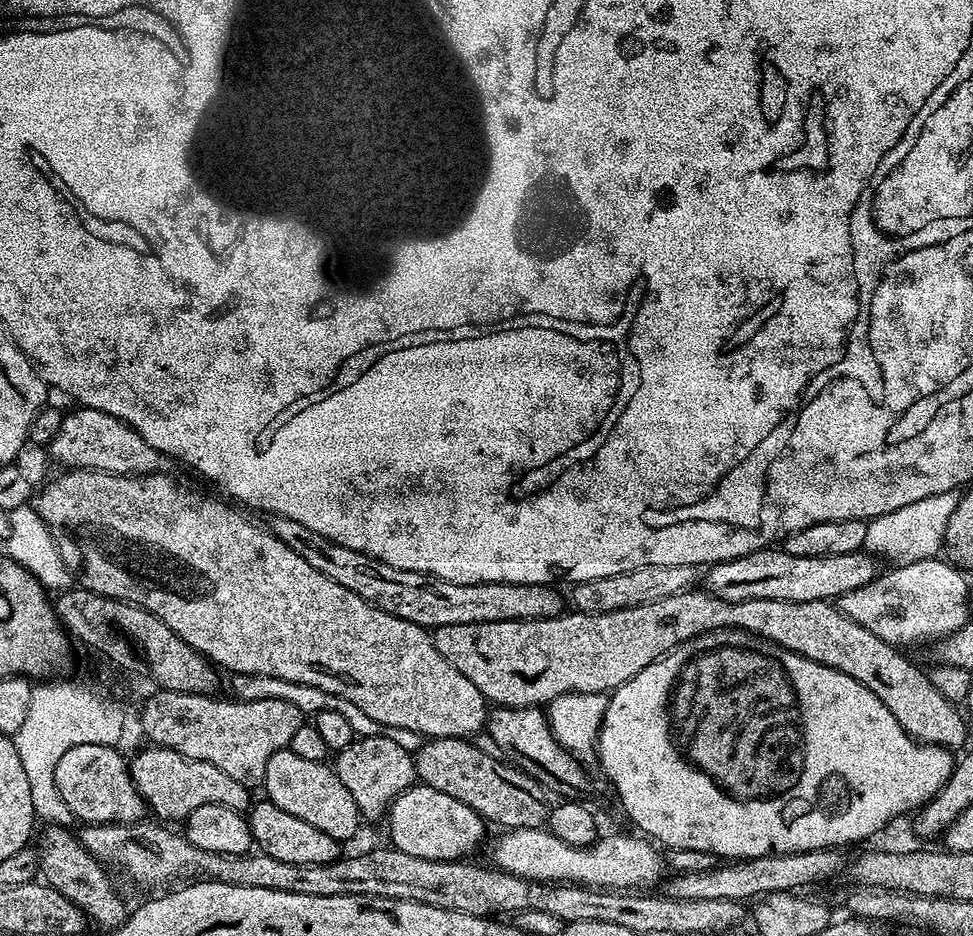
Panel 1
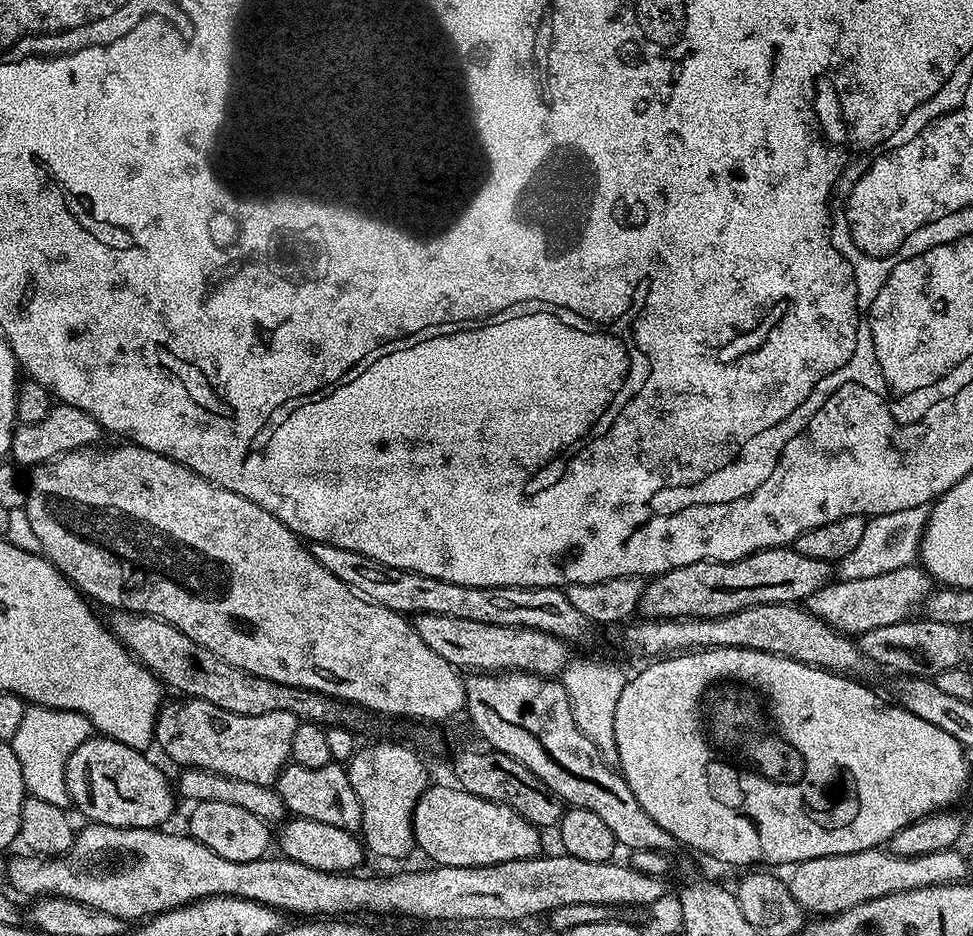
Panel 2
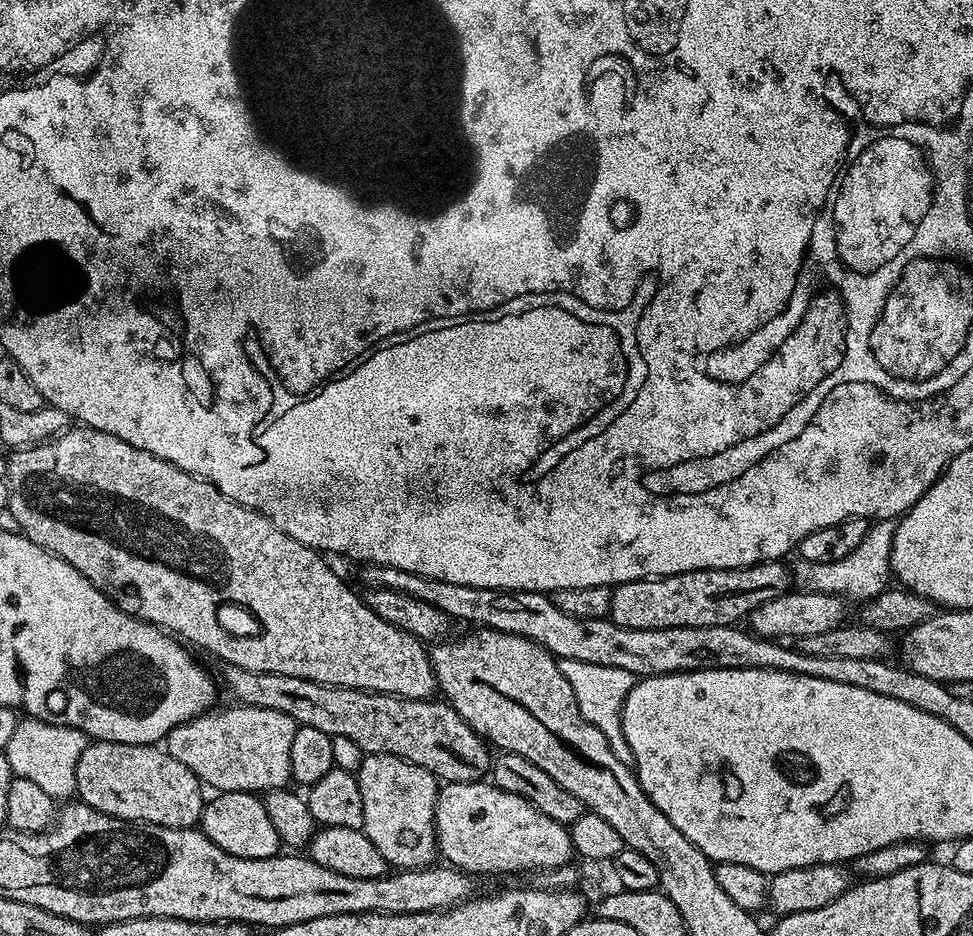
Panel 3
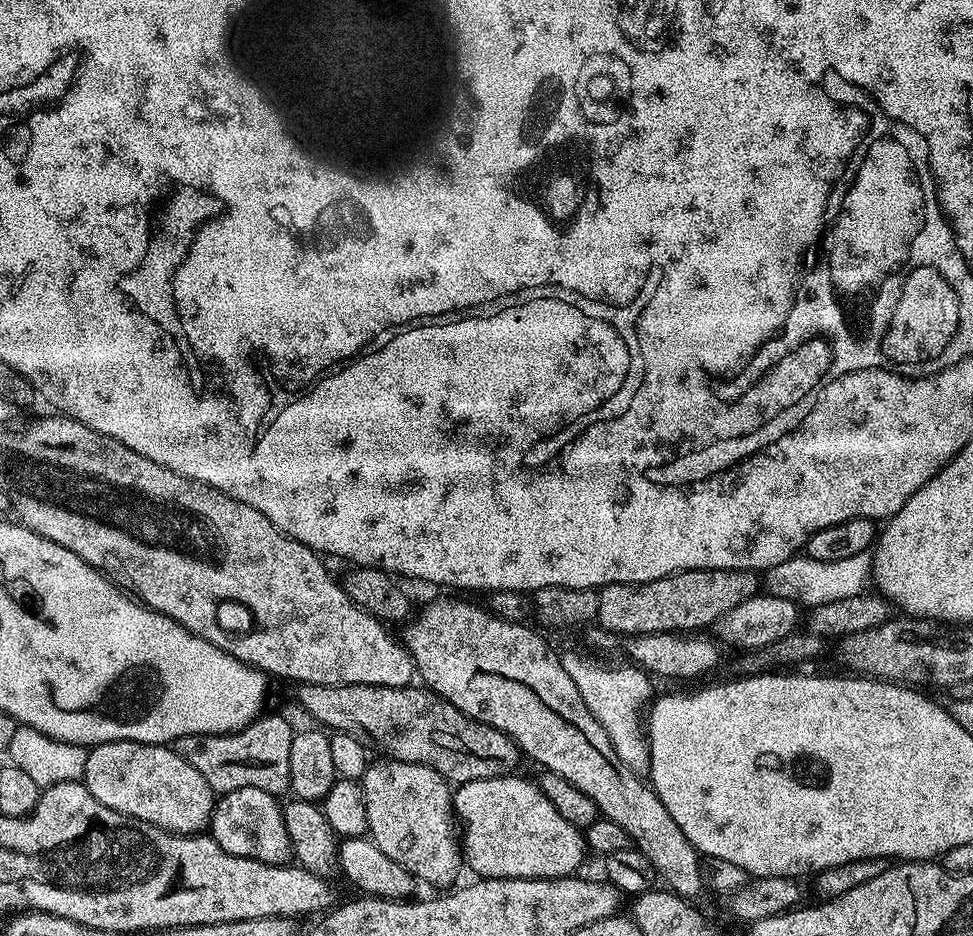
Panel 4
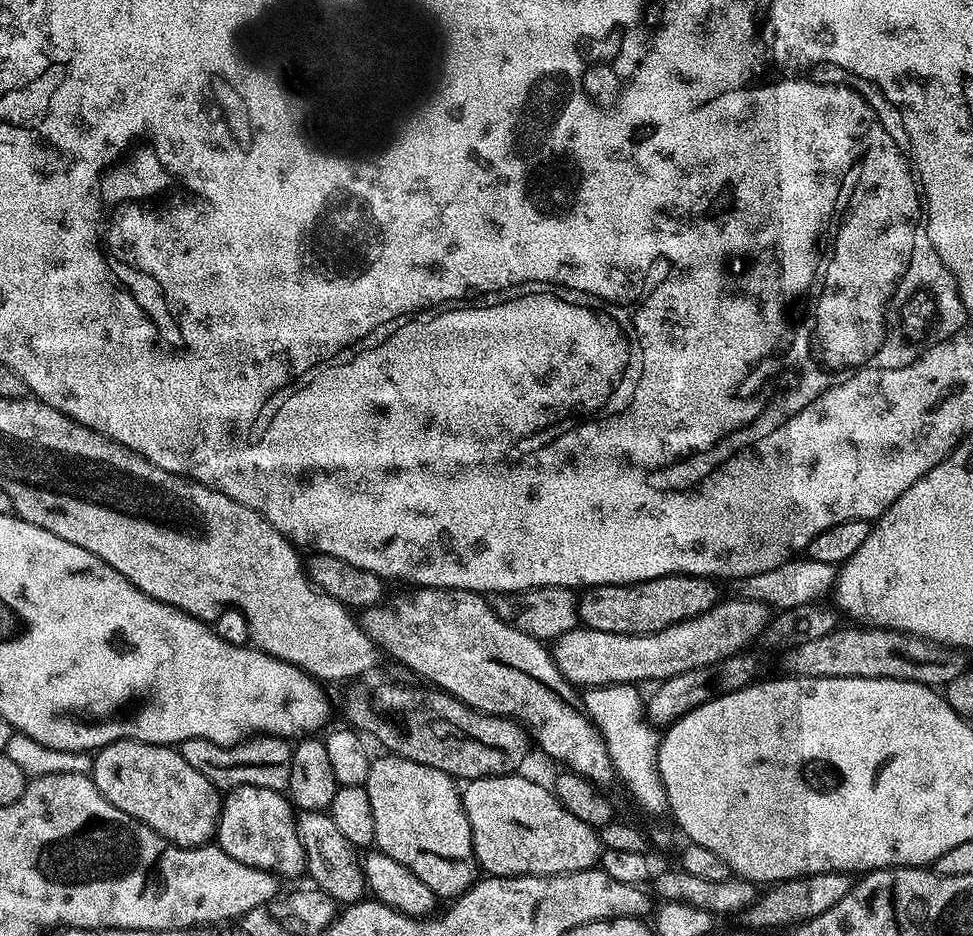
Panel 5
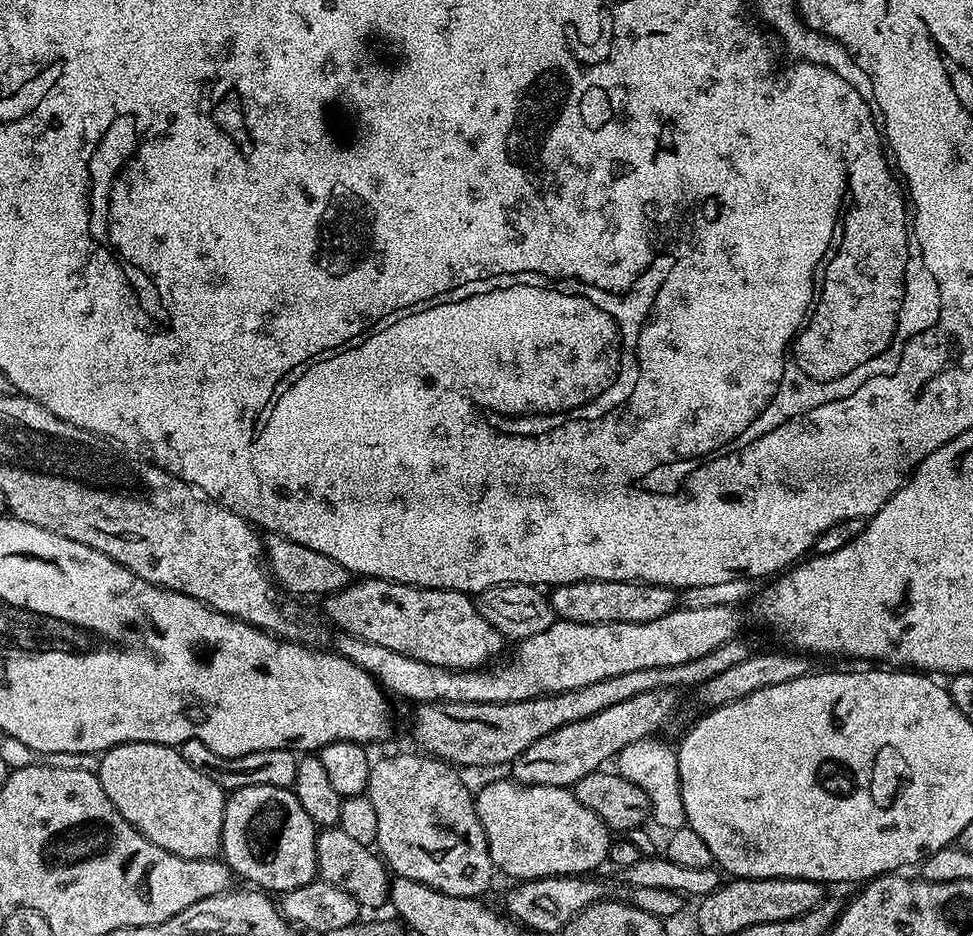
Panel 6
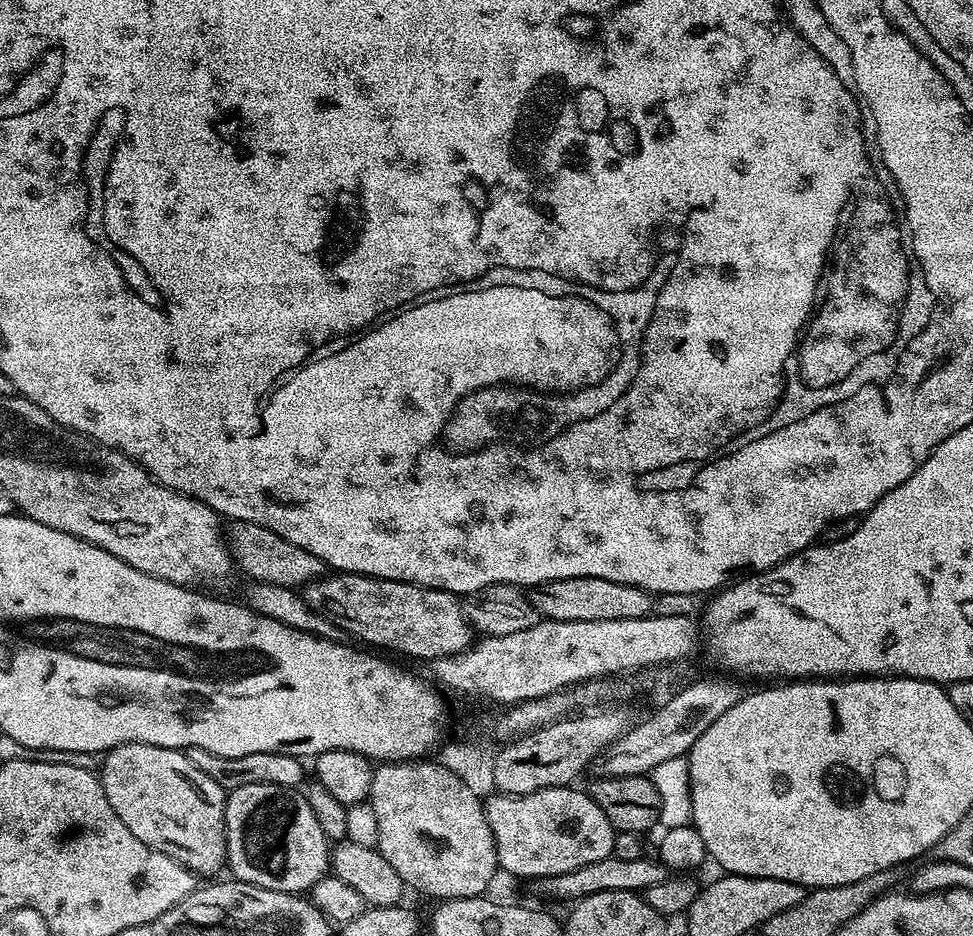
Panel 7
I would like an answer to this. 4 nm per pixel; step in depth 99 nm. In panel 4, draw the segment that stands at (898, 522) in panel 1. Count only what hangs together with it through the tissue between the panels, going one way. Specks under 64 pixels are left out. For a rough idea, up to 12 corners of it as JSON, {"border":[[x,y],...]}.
{"border":[[871,551],[839,562],[797,554],[762,588],[807,610],[861,595]]}

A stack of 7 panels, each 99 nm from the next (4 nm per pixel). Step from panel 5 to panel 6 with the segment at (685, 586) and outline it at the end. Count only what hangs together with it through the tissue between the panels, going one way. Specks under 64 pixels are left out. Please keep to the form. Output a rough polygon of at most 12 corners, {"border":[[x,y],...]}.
{"border":[[635,580],[551,589],[552,609],[579,624],[641,624],[670,614],[678,592]]}

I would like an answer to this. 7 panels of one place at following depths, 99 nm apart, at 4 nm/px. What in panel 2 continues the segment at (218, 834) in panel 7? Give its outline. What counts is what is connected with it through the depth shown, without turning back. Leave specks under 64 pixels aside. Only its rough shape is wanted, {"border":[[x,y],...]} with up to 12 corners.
{"border":[[102,735],[66,762],[85,821],[160,828],[177,797],[141,749]]}

